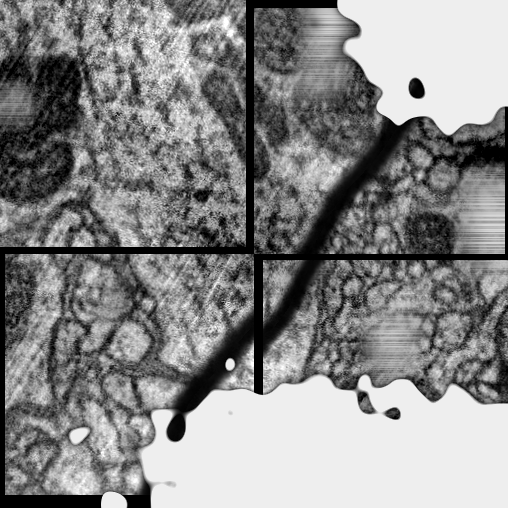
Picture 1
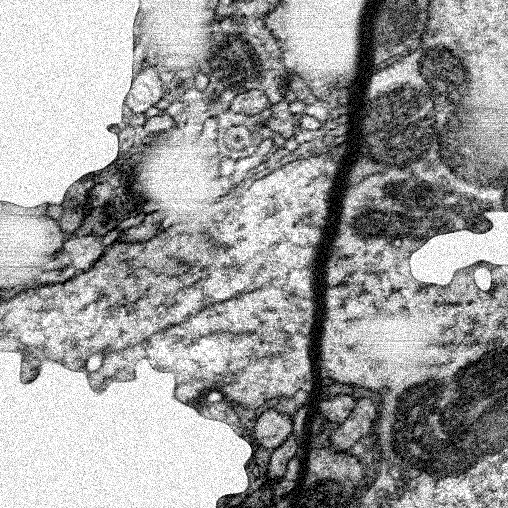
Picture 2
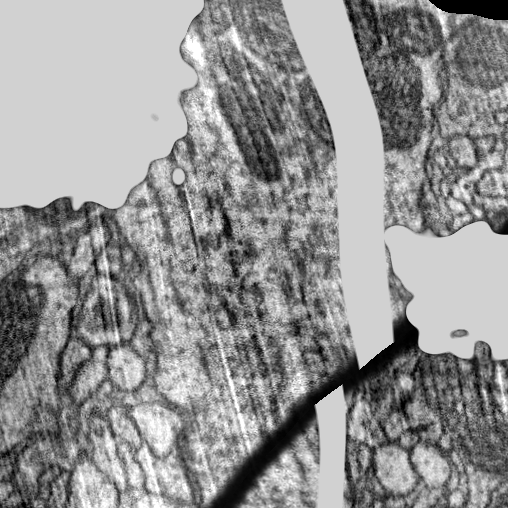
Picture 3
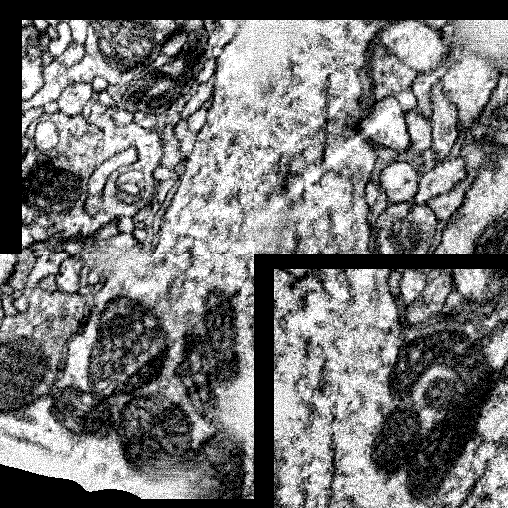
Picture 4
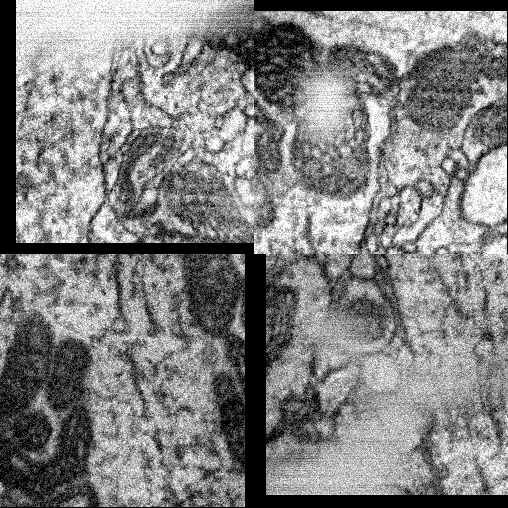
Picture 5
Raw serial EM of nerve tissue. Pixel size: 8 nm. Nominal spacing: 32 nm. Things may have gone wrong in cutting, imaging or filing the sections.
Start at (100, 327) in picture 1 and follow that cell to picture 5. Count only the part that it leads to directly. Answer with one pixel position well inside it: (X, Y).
(336, 390)

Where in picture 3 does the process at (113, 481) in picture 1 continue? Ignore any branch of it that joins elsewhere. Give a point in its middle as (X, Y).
(103, 444)

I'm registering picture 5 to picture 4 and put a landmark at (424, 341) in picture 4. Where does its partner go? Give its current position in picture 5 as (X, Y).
(64, 479)

